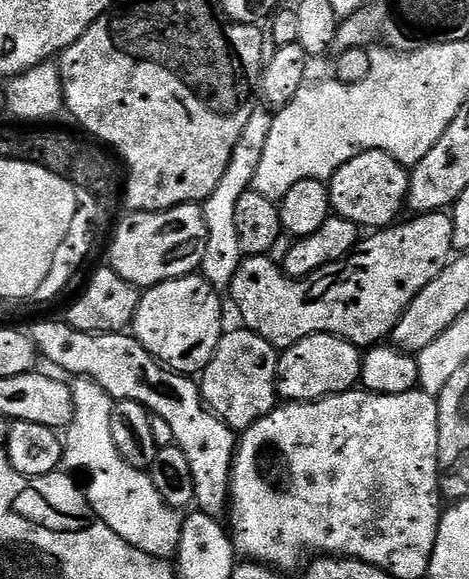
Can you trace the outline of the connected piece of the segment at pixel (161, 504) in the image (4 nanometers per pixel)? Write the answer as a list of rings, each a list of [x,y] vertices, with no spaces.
[[[76,378],[70,384],[74,398],[72,421],[63,433],[64,463],[68,470],[81,468],[88,475],[86,495],[92,513],[122,542],[130,542],[142,554],[150,554],[159,560],[175,557],[179,550],[179,539],[182,536],[183,519],[181,513],[171,508],[162,494],[158,494],[151,475],[143,468],[131,468],[118,454],[114,438],[110,434],[108,413],[114,403],[112,397],[92,380]]]

